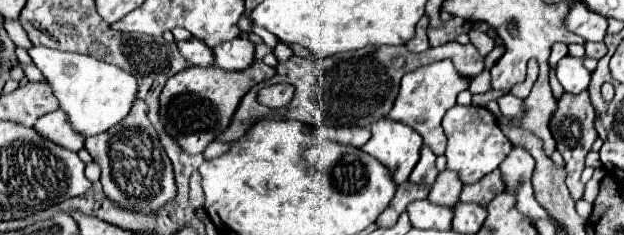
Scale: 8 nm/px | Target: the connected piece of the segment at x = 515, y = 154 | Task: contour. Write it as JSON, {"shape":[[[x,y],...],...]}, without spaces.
{"shape":[[[512,147],[510,155],[498,167],[504,175],[506,189],[514,191],[518,197],[518,209],[528,215],[530,219],[550,219],[550,215],[538,205],[532,195],[532,171],[535,169],[535,160],[524,147]]]}

